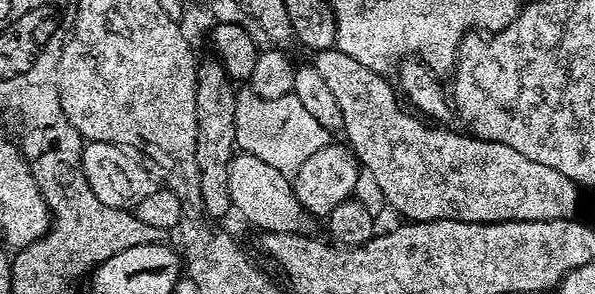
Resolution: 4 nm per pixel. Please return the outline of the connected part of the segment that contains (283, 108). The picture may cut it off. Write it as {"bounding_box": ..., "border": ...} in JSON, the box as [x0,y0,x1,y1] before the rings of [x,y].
{"bounding_box":[236,88,330,175],"border":[[[251,88],[236,94],[236,147],[256,155],[280,172],[292,175],[308,161],[309,156],[330,143],[330,131],[321,126],[293,93],[278,98],[264,98]]]}

